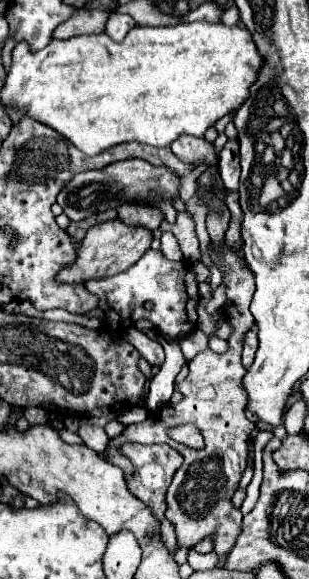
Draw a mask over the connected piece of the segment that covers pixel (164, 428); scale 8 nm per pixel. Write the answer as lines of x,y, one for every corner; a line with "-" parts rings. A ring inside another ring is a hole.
227,244
223,246
221,256
217,256
215,248
211,248
211,258
221,270
227,268
227,274
225,274
227,302
225,302
223,310
225,310
227,320
235,326
235,332
227,340
231,346
229,352
217,354
207,350
207,352
197,354
189,362
189,376
185,378
185,382
181,382
177,386
177,390
181,390
185,394
185,398
179,404
173,404
173,406
167,404
165,408
149,414
149,418
139,424
125,426
125,430
119,436
109,440
109,444
103,452
103,458
107,462
119,466
125,472
125,476
131,478
133,464
125,454
121,454
121,446
125,442
147,444
147,442
159,440
161,444
179,448
185,462
183,462
181,470
177,470
177,474
173,476
173,482
167,490
165,518
175,526
177,542
183,548
193,548
199,540
203,540
209,534
217,534
217,538
223,538
223,534
227,534
227,528
231,528
231,532
235,532
235,540
241,534
243,516
239,510
233,508
231,496
235,494
241,474
247,468
247,436
255,428
255,424
249,422
245,416
245,410
243,410
245,408
245,390
241,390
241,380
247,372
241,364
241,340
243,340
243,334
255,322
249,312
249,304
251,304
251,298
255,292
255,280
253,280
251,270
245,264
241,264
237,254
233,250
229,250
-
179,424
199,426
201,436
205,440
205,448
193,450
193,448
169,438
167,432

